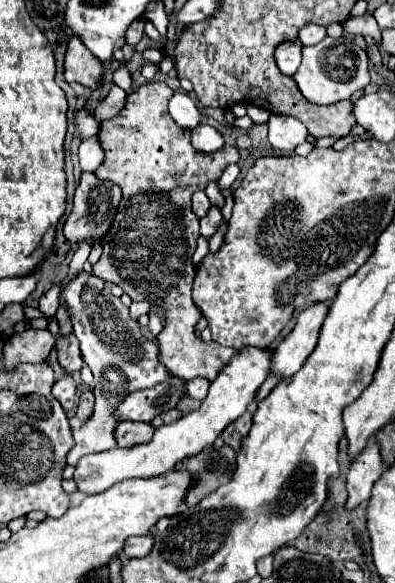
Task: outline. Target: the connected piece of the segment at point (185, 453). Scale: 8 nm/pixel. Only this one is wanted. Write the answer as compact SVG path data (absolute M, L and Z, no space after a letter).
M271 348L237 350L237 354L231 358L231 362L227 366L223 366L221 372L217 374L217 378L211 382L209 394L207 394L205 402L199 406L199 410L193 410L193 412L181 416L181 420L175 420L167 426L157 428L149 444L141 444L135 448L111 448L105 452L83 456L79 460L79 464L75 466L75 476L73 476L73 480L77 482L77 488L85 494L99 494L127 478L159 476L159 474L165 474L165 472L177 468L177 464L181 464L189 456L199 454L205 446L211 446L227 424L231 424L243 412L249 410L261 384L269 376L271 356L273 356Z

